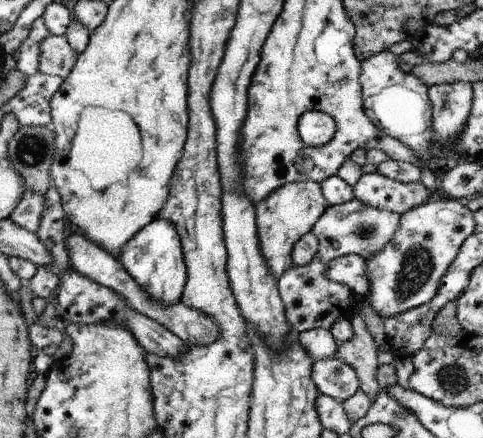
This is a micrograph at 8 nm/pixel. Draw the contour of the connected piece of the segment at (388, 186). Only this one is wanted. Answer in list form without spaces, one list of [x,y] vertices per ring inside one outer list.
[[[379,172],[363,174],[352,187],[355,198],[362,204],[401,215],[424,204],[428,193],[422,182],[406,184]]]

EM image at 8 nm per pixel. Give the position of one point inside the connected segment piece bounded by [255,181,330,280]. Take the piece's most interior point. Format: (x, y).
(284, 218)

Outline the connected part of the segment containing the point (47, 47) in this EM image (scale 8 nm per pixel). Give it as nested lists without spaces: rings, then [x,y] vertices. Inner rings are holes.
[[[50,35],[41,44],[40,71],[47,75],[60,76],[63,79],[73,72],[76,66],[76,56],[70,48],[67,36]]]

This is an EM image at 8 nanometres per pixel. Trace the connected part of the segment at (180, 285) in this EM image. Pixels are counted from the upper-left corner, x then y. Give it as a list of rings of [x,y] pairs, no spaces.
[[[158,216],[125,244],[119,261],[124,270],[136,280],[138,286],[160,306],[162,304],[172,306],[172,304],[181,302],[188,279],[188,269],[185,265],[184,249],[177,225],[172,224],[169,220],[162,220]]]

